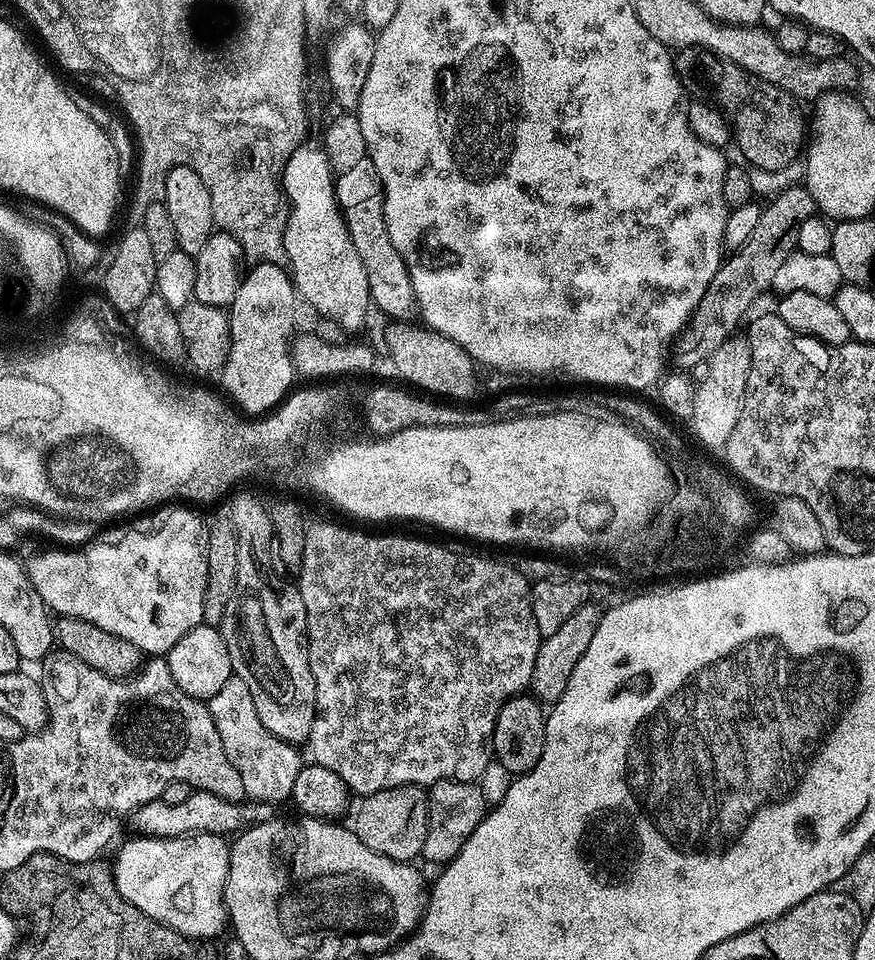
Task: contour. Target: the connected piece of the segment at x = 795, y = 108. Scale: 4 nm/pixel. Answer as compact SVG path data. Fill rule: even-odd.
M685 48L682 54L675 57L674 63L685 85L697 84L700 88L716 88L715 107L723 112L725 120L728 121L731 139L742 148L751 167L768 171L779 170L801 155L806 144L806 116L804 120L803 114L800 113L801 105L790 94L786 94L786 90L758 78L730 60L724 60L707 48Z

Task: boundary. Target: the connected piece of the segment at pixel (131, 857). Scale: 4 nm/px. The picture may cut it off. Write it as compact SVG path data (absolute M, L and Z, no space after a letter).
M193 832L190 836L134 836L117 850L116 864L111 865L120 897L184 936L216 938L212 936L226 928L224 887L229 841L205 832Z

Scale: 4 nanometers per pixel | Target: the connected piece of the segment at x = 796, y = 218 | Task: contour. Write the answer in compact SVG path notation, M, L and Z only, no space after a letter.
M804 186L788 188L771 197L763 205L758 226L754 226L754 234L721 263L718 274L714 274L702 302L698 302L694 310L690 327L682 336L684 349L680 352L681 369L691 370L696 363L707 361L708 357L714 354L714 350L722 346L722 342L737 335L736 327L745 323L746 317L753 311L752 303L764 291L772 288L774 273L782 267L786 258L790 258L792 252L797 251L798 226L802 226L806 218L817 215L817 212L816 201Z

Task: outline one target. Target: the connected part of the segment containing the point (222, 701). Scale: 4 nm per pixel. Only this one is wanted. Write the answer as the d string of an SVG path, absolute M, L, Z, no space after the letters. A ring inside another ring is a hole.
M233 674L226 686L222 686L222 690L218 690L218 694L211 696L206 703L214 718L218 738L222 738L222 750L226 750L226 758L230 758L234 770L238 770L242 777L245 797L274 805L279 805L280 800L287 801L294 790L294 778L298 778L302 759L296 753L299 752L297 745L279 740L270 734L270 730L266 730L266 726L262 726L262 718L258 718L254 698L246 682Z

